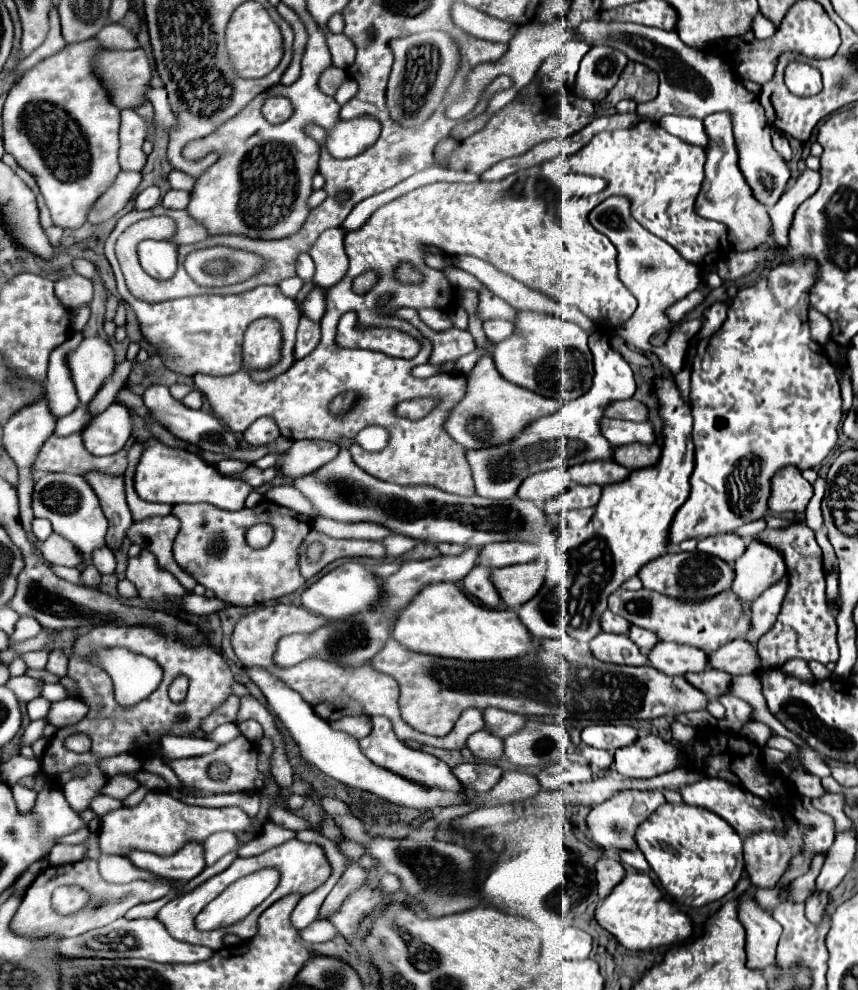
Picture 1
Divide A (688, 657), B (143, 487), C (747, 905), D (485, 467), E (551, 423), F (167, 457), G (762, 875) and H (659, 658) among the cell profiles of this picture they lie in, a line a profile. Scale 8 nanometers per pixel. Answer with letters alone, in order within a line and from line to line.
A H
B F
C
D E
G

